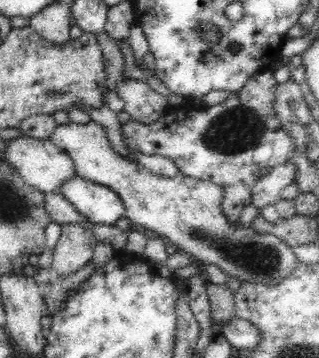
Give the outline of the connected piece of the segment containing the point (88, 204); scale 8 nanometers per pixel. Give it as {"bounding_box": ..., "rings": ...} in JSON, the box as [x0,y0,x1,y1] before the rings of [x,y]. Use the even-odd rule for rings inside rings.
{"bounding_box":[58,174,127,225],"rings":[[[77,174],[65,180],[58,192],[94,224],[115,225],[117,220],[127,215],[121,197],[114,190],[89,182]]]}

